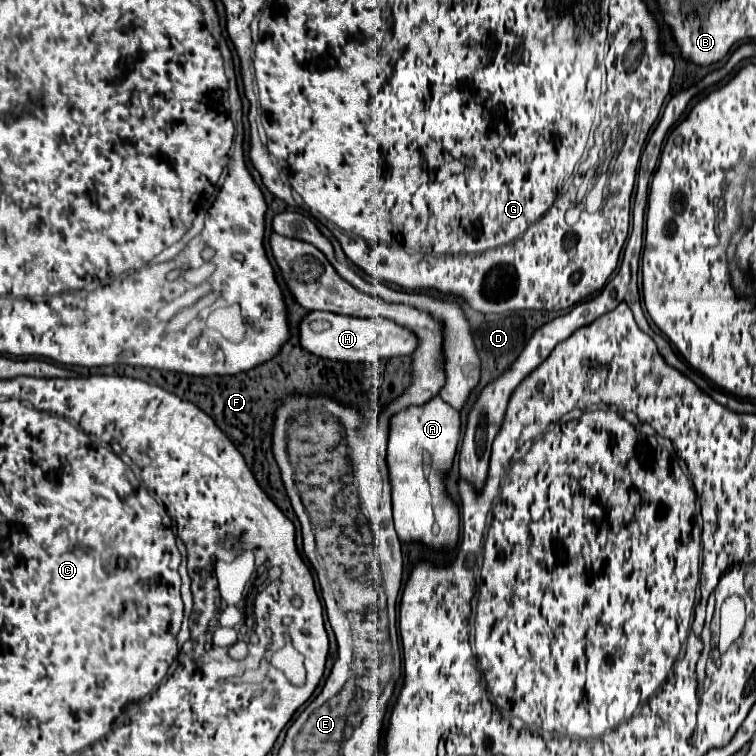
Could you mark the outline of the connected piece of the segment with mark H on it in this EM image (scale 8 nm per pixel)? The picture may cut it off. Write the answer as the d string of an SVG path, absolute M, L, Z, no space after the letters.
M310 312L300 324L300 344L304 350L330 360L342 362L370 362L378 364L382 358L410 356L418 348L416 334L402 328L388 318L350 318L334 312Z

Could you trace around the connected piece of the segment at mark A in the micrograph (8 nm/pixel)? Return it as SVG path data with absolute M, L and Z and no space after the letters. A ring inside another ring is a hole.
M440 396L424 406L410 406L390 422L388 470L392 482L394 524L402 542L420 542L432 550L452 550L460 536L460 508L446 492L444 480L452 468L460 444L460 412ZM422 450L432 454L430 470L424 470Z

